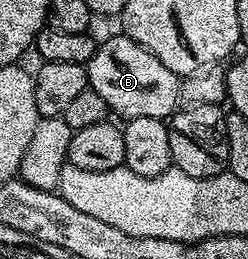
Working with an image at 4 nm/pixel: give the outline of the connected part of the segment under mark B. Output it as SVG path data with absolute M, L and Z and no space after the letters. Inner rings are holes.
M117 33L113 39L108 39L105 43L101 42L97 46L94 57L88 64L88 86L102 101L106 101L109 112L113 116L121 115L121 120L127 121L134 117L154 117L155 119L167 120L169 116L177 110L180 103L180 80L181 76L176 75L154 53L150 53L142 45L138 45L129 35Z

